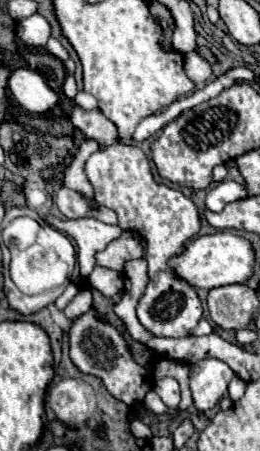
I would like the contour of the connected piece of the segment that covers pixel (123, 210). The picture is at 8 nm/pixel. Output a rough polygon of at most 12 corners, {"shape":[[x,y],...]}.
{"shape":[[136,145],[92,153],[94,199],[146,243],[138,319],[188,337],[202,319],[170,259],[198,235],[198,207],[160,185]]}

